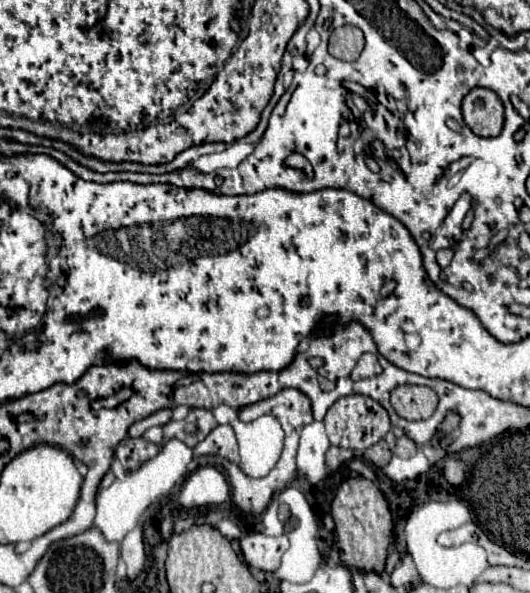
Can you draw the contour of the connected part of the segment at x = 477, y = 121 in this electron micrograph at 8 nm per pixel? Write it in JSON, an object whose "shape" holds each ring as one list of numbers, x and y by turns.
{"shape":[[474,88,462,100,462,116,466,126,478,136,498,136,504,124,504,106,496,92]]}

